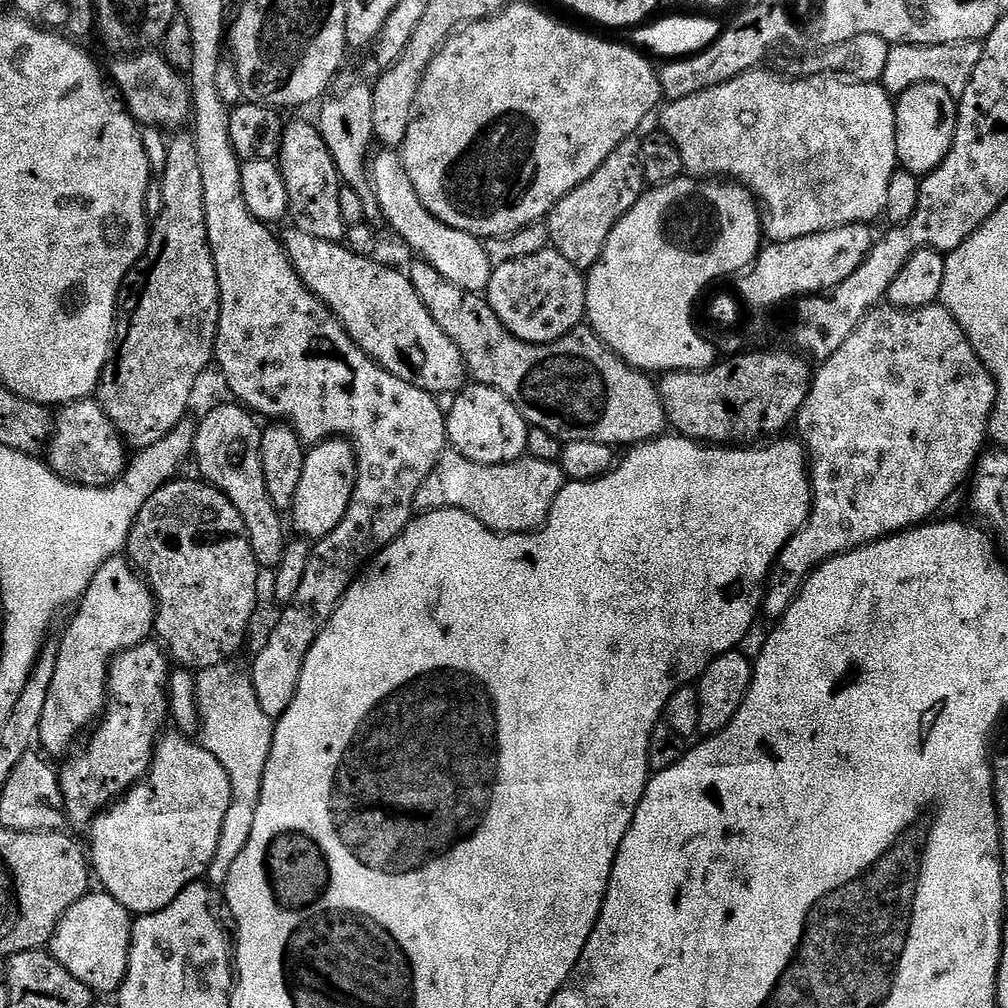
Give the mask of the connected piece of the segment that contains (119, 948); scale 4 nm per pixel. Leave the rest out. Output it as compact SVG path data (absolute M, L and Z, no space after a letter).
M103 890L89 891L61 918L56 933L50 941L50 954L65 968L74 978L78 978L84 985L92 989L93 993L112 992L119 993L120 987L128 974L128 955L132 950L132 925L133 913L123 908L109 892Z

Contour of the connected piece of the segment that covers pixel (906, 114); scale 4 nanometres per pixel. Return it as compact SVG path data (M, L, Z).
M911 84L899 93L896 105L896 154L909 172L927 174L948 157L956 137L958 100L941 84Z

